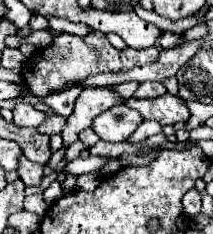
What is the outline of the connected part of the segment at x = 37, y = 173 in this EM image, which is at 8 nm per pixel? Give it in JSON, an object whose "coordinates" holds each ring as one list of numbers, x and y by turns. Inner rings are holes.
{"coordinates":[[25,156,19,158,19,176,21,180,27,184,27,186,39,186,41,180,43,180,43,172,45,172,45,166,37,164,37,162,31,162,27,160]]}

